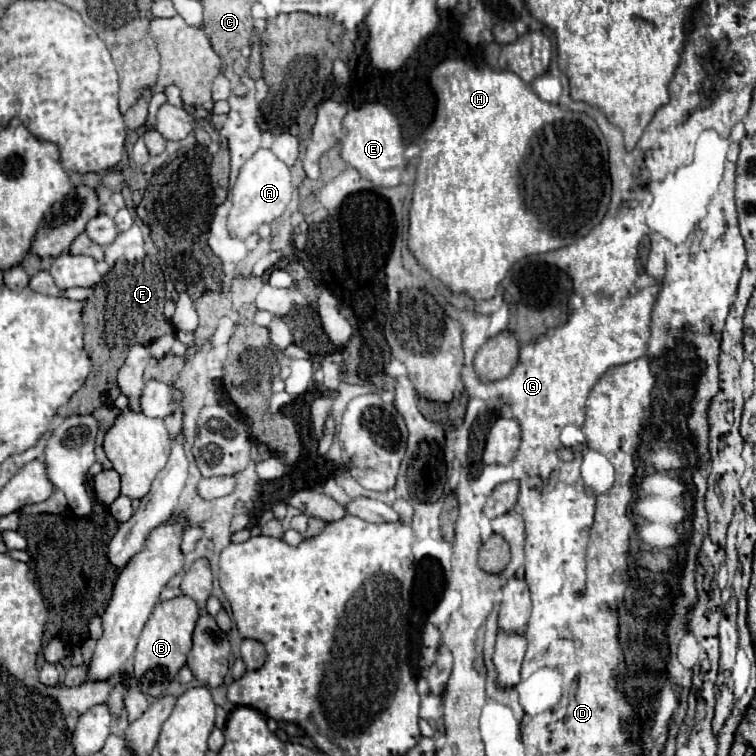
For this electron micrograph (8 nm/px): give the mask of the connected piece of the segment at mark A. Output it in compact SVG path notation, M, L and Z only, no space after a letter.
M257 150L239 170L237 182L231 188L233 208L227 218L227 228L231 238L245 240L257 232L261 224L275 222L291 204L293 198L293 184L289 176L289 168L271 152L271 150Z

